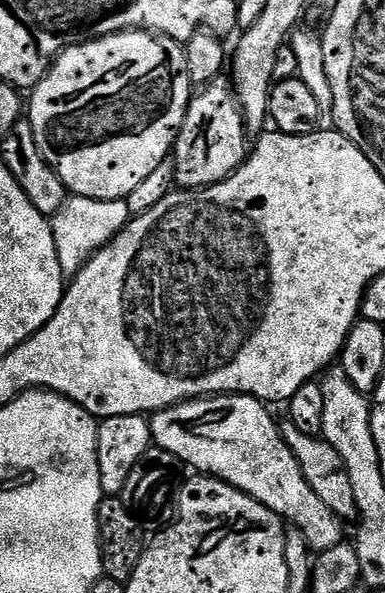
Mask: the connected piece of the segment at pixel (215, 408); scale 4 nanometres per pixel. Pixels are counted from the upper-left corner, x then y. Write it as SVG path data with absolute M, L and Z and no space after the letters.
M212 395L200 399L187 399L157 412L150 419L150 434L157 446L172 453L187 468L195 467L195 472L212 475L215 479L223 479L228 485L251 495L260 505L264 505L272 513L276 513L289 526L300 529L310 543L310 550L321 553L332 549L337 543L343 542L343 520L338 518L316 493L312 493L312 485L304 481L304 473L288 445L282 440L279 424L274 424L270 416L271 408L263 400L254 399L250 395Z

